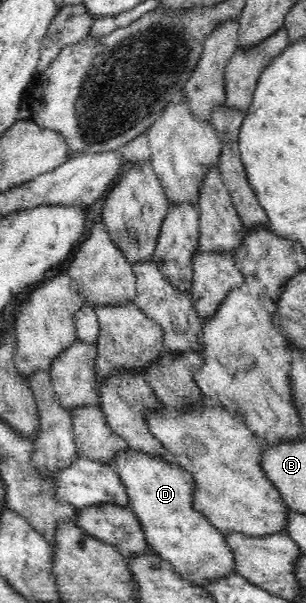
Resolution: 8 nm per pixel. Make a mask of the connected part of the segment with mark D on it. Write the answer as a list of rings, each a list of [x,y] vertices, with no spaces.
[[[125,448],[110,464],[118,473],[130,502],[129,507],[139,519],[145,532],[146,542],[162,559],[167,560],[184,580],[196,586],[204,586],[210,581],[235,573],[234,554],[225,536],[200,511],[192,506],[195,482],[193,476],[181,469],[176,462],[164,461],[160,455],[150,455],[142,451]]]

